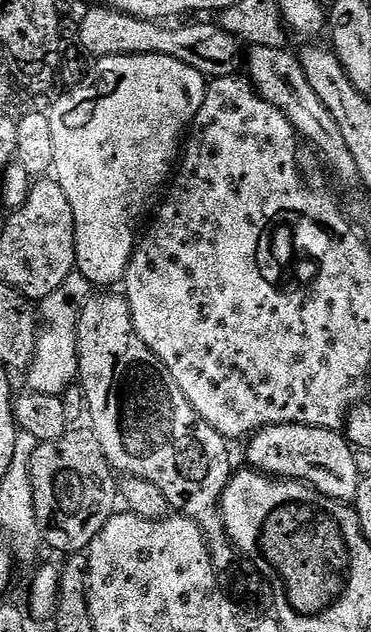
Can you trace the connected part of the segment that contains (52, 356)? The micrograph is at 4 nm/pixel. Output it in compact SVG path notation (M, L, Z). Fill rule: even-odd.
M77 270L53 294L41 302L41 316L45 329L35 347L35 359L26 373L30 391L62 397L63 391L76 383L79 375L78 364L78 326L79 316L93 295L93 286Z

